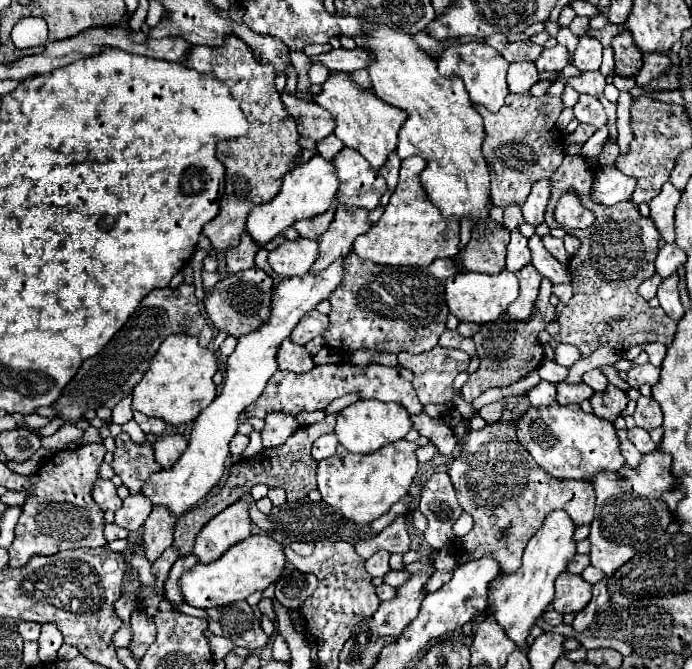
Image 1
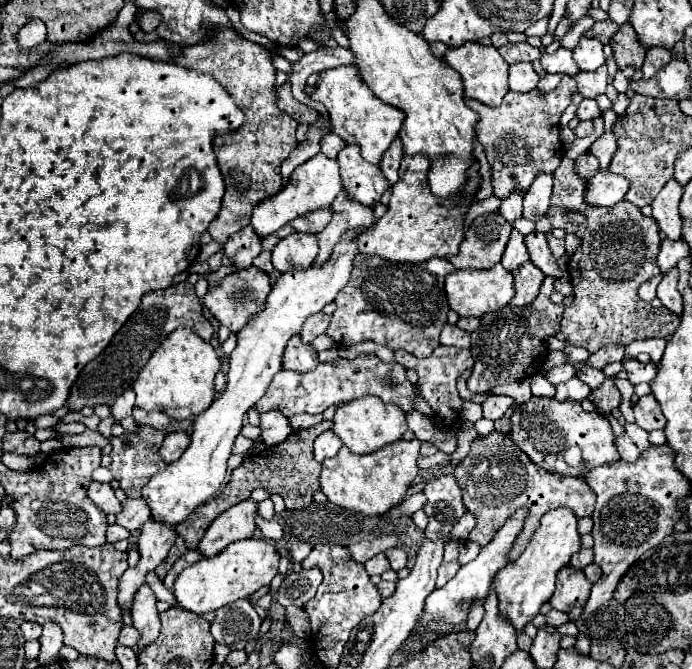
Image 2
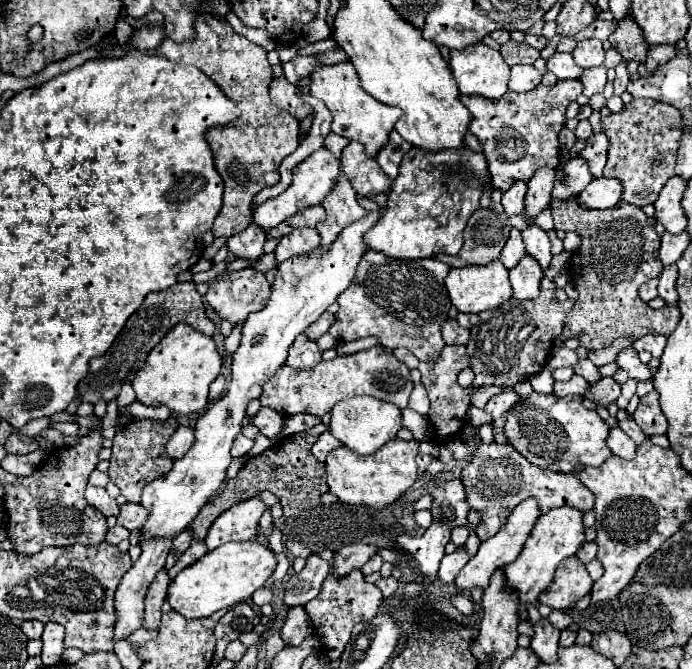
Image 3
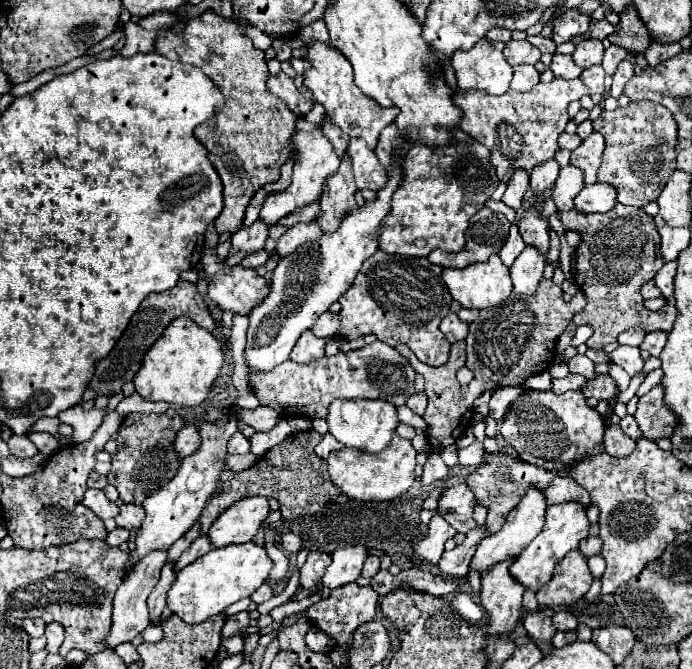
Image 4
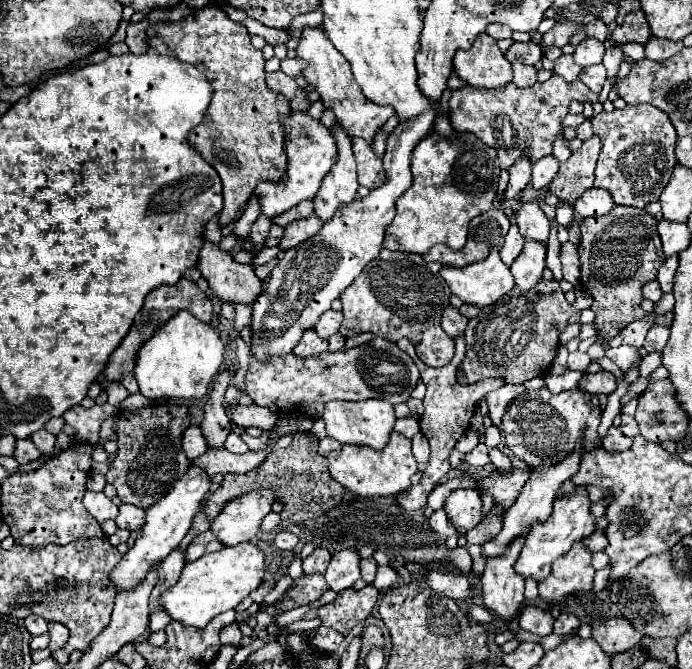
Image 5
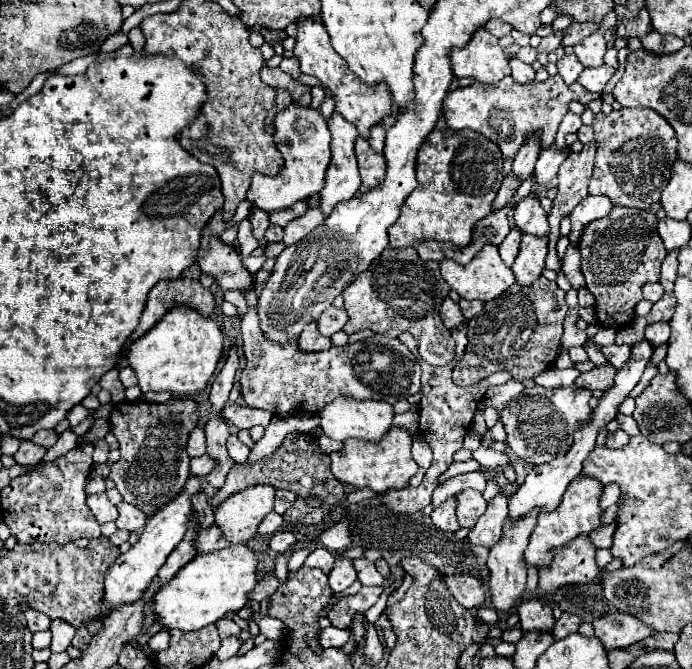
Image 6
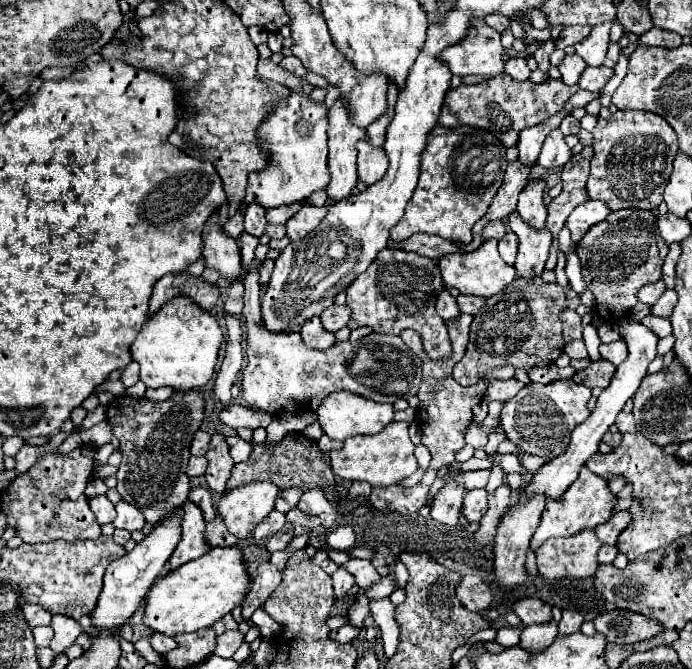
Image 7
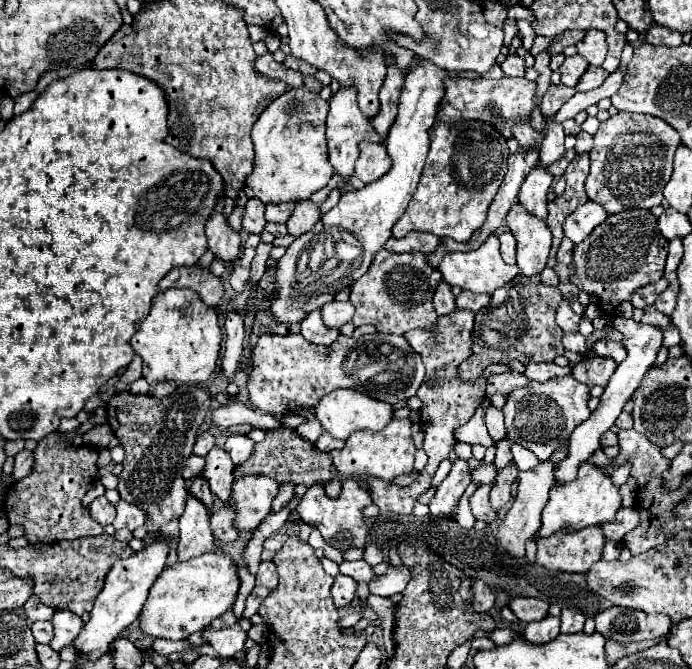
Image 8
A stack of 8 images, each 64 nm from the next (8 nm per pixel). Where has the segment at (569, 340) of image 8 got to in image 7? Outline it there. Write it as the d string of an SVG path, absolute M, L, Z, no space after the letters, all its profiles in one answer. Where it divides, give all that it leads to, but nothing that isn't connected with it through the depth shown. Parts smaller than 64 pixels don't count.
M572 340L572 342L566 342L566 344L564 344L564 352L566 352L570 358L588 358L584 340Z

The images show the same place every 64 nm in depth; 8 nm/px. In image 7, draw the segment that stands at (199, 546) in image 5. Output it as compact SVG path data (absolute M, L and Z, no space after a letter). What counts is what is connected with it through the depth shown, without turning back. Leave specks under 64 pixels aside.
M216 514L216 518L212 522L208 522L208 526L206 526L206 538L208 538L208 542L212 546L232 546L232 544L238 542L236 536L232 536L228 532L228 528L224 526L222 516L218 516L218 514Z

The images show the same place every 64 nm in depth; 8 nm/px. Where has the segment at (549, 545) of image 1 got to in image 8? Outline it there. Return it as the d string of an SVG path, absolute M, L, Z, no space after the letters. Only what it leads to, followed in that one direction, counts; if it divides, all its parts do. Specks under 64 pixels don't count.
M582 462L578 466L576 480L554 484L550 490L550 500L546 508L542 510L542 528L538 530L538 536L550 536L558 530L580 530L592 524L604 524L616 520L616 512L622 506L622 496L618 486L614 486L612 478L596 468L592 462Z

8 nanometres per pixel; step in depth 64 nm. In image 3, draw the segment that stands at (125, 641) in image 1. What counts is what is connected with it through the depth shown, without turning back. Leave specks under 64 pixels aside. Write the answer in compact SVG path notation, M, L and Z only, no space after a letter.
M140 630L140 632L134 632L134 636L130 636L128 638L128 642L134 646L134 648L138 648L138 644L144 644L144 642L148 642L148 640L154 640L158 636L158 630Z

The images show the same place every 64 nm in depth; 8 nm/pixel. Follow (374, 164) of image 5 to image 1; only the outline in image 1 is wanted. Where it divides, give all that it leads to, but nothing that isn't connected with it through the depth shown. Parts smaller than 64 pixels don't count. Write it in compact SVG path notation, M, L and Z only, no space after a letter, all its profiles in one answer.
M342 148L332 158L332 164L340 176L340 192L336 198L350 206L374 210L380 196L388 190L384 176L354 148Z

